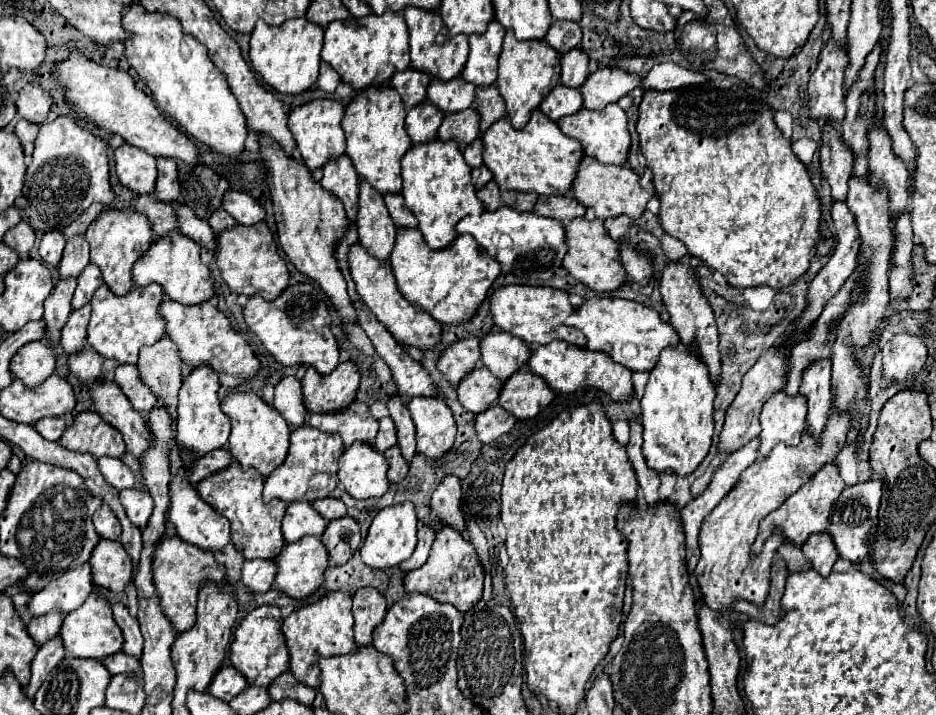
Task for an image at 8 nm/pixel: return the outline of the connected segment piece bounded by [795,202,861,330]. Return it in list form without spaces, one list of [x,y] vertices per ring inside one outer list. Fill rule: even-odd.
[[[831,202],[831,218],[833,218],[833,224],[835,224],[835,228],[837,228],[837,250],[835,250],[835,254],[831,256],[831,260],[829,260],[829,264],[815,276],[815,280],[811,282],[811,286],[809,286],[809,294],[807,294],[807,308],[805,308],[805,312],[801,314],[801,318],[799,318],[799,322],[797,322],[797,330],[803,330],[805,326],[809,326],[809,322],[813,322],[813,320],[817,320],[817,316],[821,314],[821,310],[823,310],[823,306],[825,306],[825,302],[833,296],[833,294],[837,294],[837,290],[845,284],[845,280],[849,278],[849,274],[855,270],[855,266],[857,266],[857,256],[859,256],[859,250],[861,250],[861,236],[859,236],[859,230],[857,230],[857,222],[855,222],[855,218],[853,218],[853,214],[851,214],[851,210],[845,206],[845,202]]]

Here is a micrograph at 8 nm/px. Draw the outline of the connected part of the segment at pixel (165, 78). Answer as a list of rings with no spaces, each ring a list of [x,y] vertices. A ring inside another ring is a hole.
[[[141,2],[125,6],[123,26],[129,34],[125,40],[125,58],[137,78],[151,90],[161,112],[181,124],[181,130],[197,138],[197,142],[211,146],[219,154],[239,156],[249,134],[245,114],[217,66],[209,62],[205,46],[189,38],[177,18],[163,12],[147,12]]]

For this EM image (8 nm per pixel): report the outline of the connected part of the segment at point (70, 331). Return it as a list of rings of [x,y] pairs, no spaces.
[[[85,304],[81,310],[73,310],[67,324],[61,330],[61,346],[65,354],[73,354],[85,348],[87,342],[87,324],[89,324],[91,304]]]

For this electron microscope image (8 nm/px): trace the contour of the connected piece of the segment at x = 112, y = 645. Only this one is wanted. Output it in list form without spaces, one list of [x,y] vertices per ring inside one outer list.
[[[91,594],[89,602],[85,602],[85,606],[65,614],[59,636],[63,638],[63,644],[65,644],[65,650],[67,650],[69,656],[95,658],[95,660],[103,660],[111,654],[117,654],[123,648],[123,642],[125,642],[121,628],[113,620],[113,612],[111,612],[109,602],[101,596],[97,596],[97,594]]]

